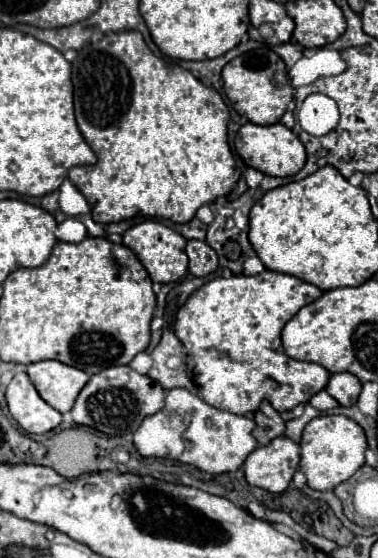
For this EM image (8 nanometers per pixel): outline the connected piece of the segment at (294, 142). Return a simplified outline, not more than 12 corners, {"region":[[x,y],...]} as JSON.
{"region":[[245,123],[235,151],[273,177],[305,165],[303,143],[283,123]]}

